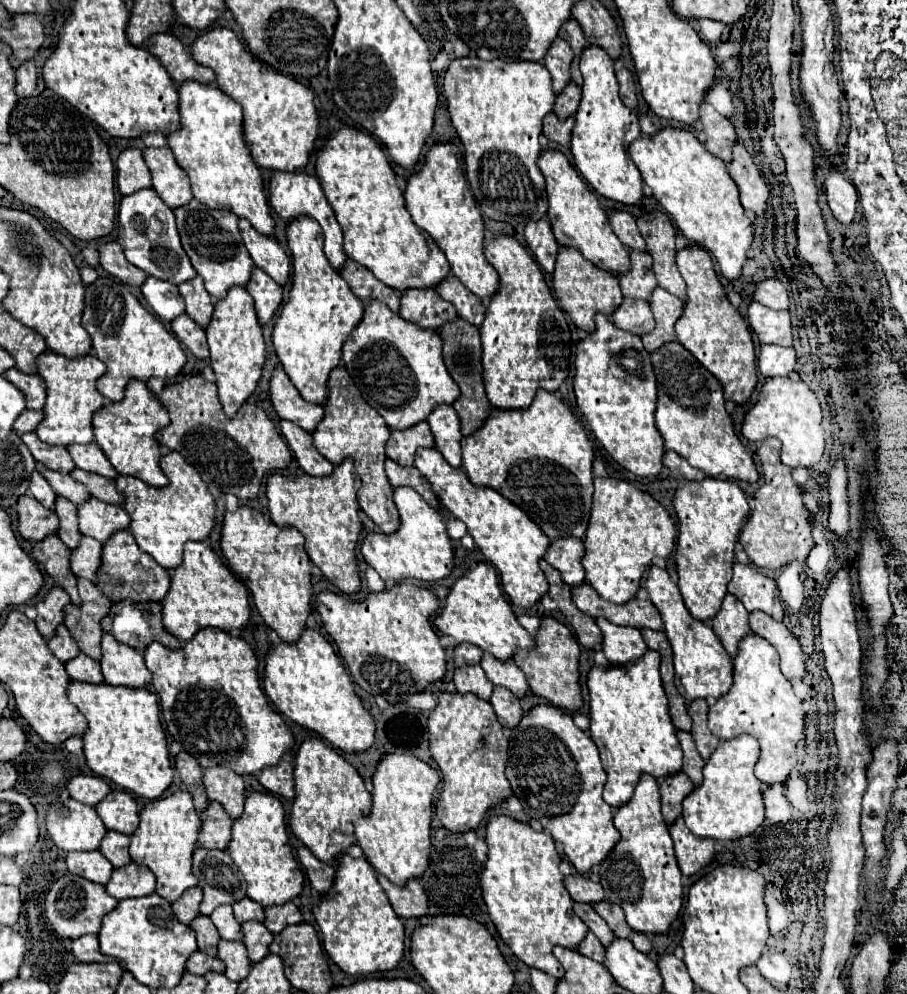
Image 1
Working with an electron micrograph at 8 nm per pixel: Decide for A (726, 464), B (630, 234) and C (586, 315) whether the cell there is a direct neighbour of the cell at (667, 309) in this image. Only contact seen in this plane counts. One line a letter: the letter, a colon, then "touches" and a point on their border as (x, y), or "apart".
A: touches (662, 344)
B: apart
C: apart

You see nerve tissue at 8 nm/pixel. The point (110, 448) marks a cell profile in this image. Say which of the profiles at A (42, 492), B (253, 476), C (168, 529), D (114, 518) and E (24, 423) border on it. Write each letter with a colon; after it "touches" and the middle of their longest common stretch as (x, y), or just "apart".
A: apart
B: touches (168, 419)
C: touches (146, 482)
D: apart
E: apart

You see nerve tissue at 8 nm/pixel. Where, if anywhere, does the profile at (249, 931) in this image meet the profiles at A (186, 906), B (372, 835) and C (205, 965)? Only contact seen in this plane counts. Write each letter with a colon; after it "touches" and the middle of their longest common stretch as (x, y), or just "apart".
A: apart
B: apart
C: apart

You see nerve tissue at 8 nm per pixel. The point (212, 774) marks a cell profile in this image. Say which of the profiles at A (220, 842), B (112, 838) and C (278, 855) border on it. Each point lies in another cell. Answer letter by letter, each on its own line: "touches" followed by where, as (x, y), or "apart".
A: touches (222, 807)
B: apart
C: touches (243, 807)

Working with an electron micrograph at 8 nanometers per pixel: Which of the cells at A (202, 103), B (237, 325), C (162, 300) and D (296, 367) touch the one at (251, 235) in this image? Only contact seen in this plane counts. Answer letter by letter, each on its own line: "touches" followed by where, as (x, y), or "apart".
A: touches (255, 228)
B: apart
C: apart
D: touches (290, 263)

